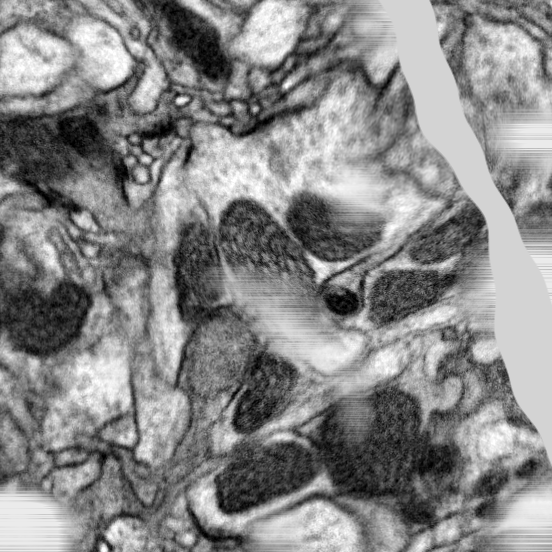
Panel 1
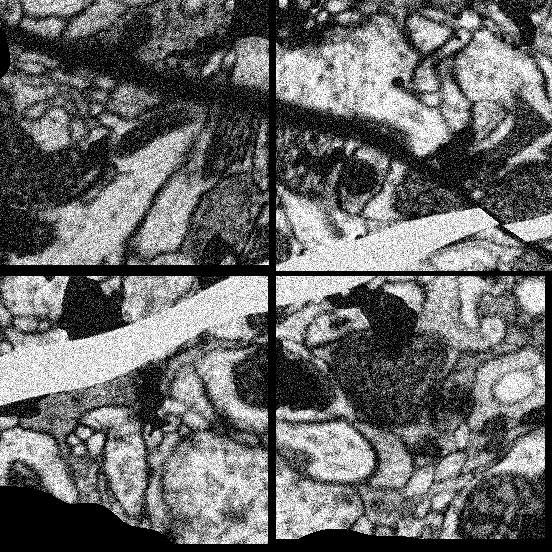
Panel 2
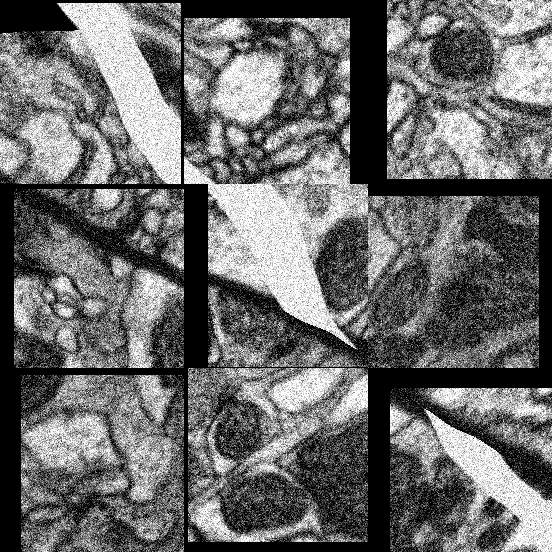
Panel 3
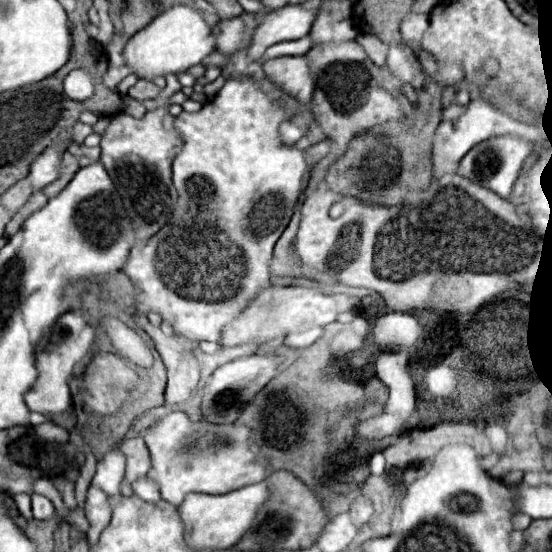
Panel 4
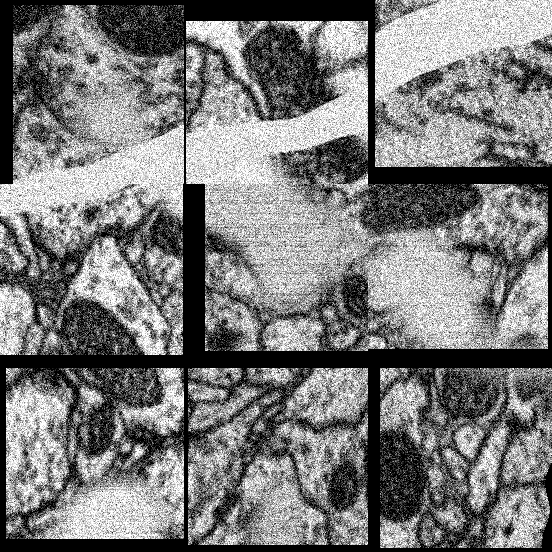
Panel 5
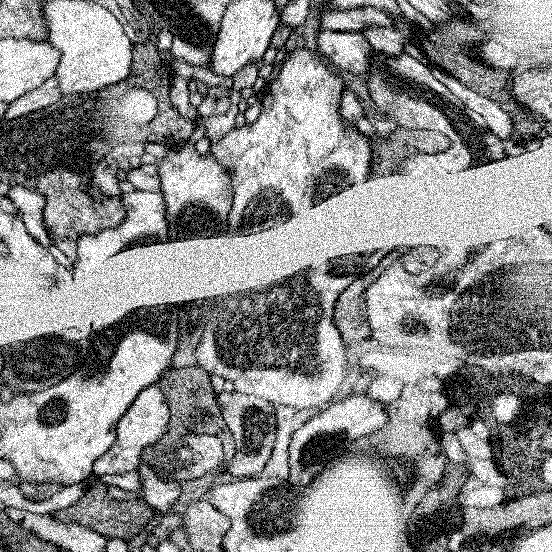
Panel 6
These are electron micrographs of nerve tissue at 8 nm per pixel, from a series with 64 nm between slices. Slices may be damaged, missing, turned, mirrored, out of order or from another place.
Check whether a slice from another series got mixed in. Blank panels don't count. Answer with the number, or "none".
5

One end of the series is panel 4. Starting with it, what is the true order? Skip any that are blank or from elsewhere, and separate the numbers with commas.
4, 6, 2, 1, 3

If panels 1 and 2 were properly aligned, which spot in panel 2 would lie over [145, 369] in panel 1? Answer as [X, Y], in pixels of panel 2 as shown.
[144, 231]

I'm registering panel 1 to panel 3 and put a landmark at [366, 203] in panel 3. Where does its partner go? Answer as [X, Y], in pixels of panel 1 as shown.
[333, 182]

